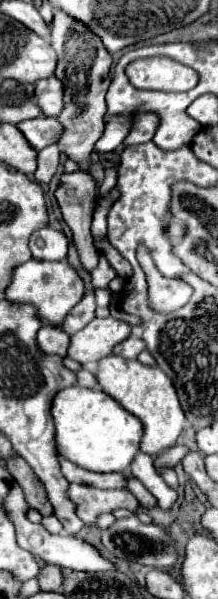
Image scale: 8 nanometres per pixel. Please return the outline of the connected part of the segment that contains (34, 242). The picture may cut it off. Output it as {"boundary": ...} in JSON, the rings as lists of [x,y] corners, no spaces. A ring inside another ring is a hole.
{"boundary":[[[46,227],[42,231],[32,233],[30,251],[32,257],[40,261],[62,261],[68,255],[68,239],[64,237],[62,231]]]}

